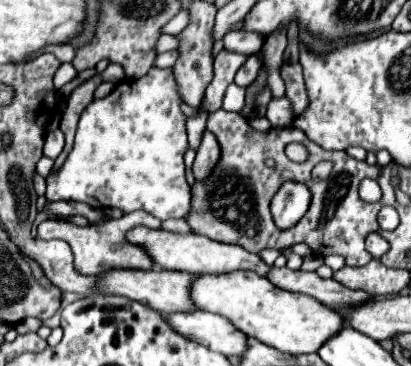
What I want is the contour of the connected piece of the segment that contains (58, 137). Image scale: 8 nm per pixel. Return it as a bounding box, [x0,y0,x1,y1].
[44,130,64,160]

